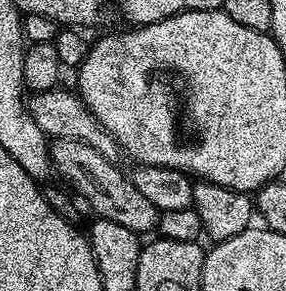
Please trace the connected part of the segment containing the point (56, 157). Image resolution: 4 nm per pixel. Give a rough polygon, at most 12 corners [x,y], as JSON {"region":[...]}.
{"region":[[68,138],[49,162],[98,217],[146,236],[161,212],[104,151]]}

